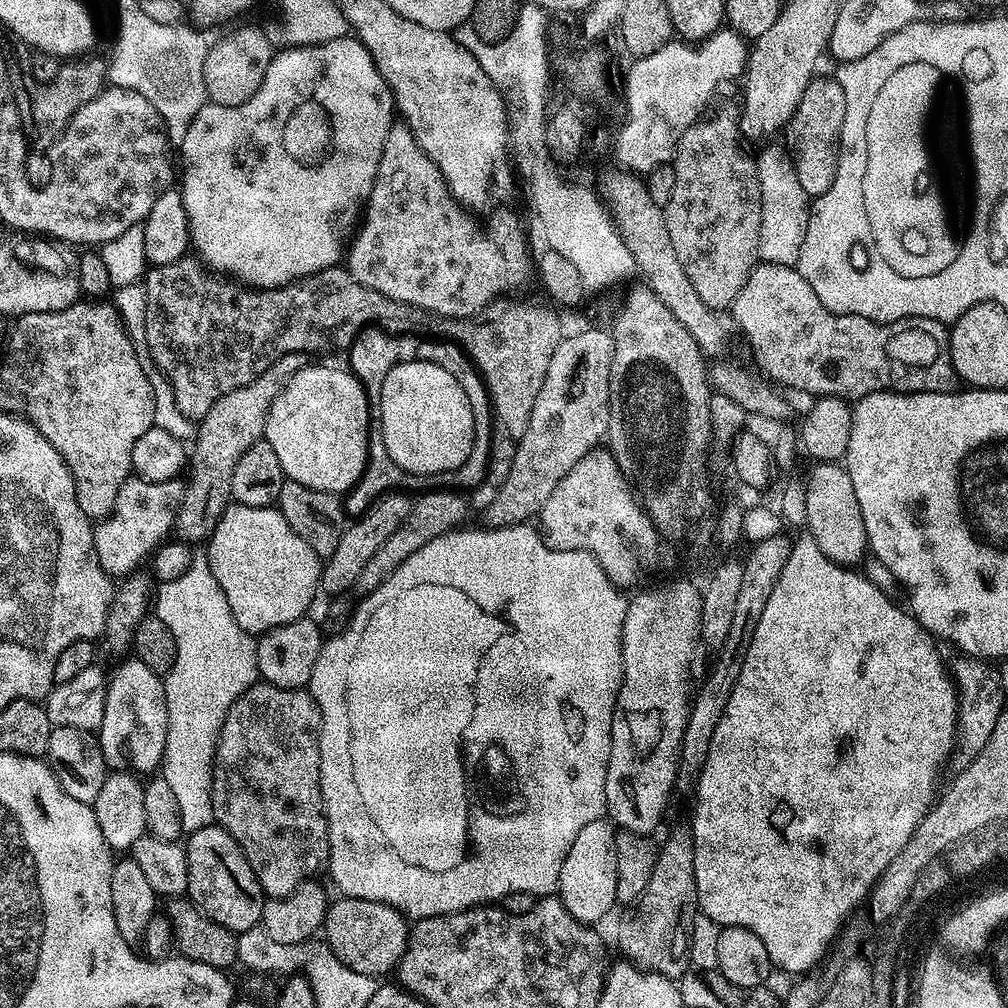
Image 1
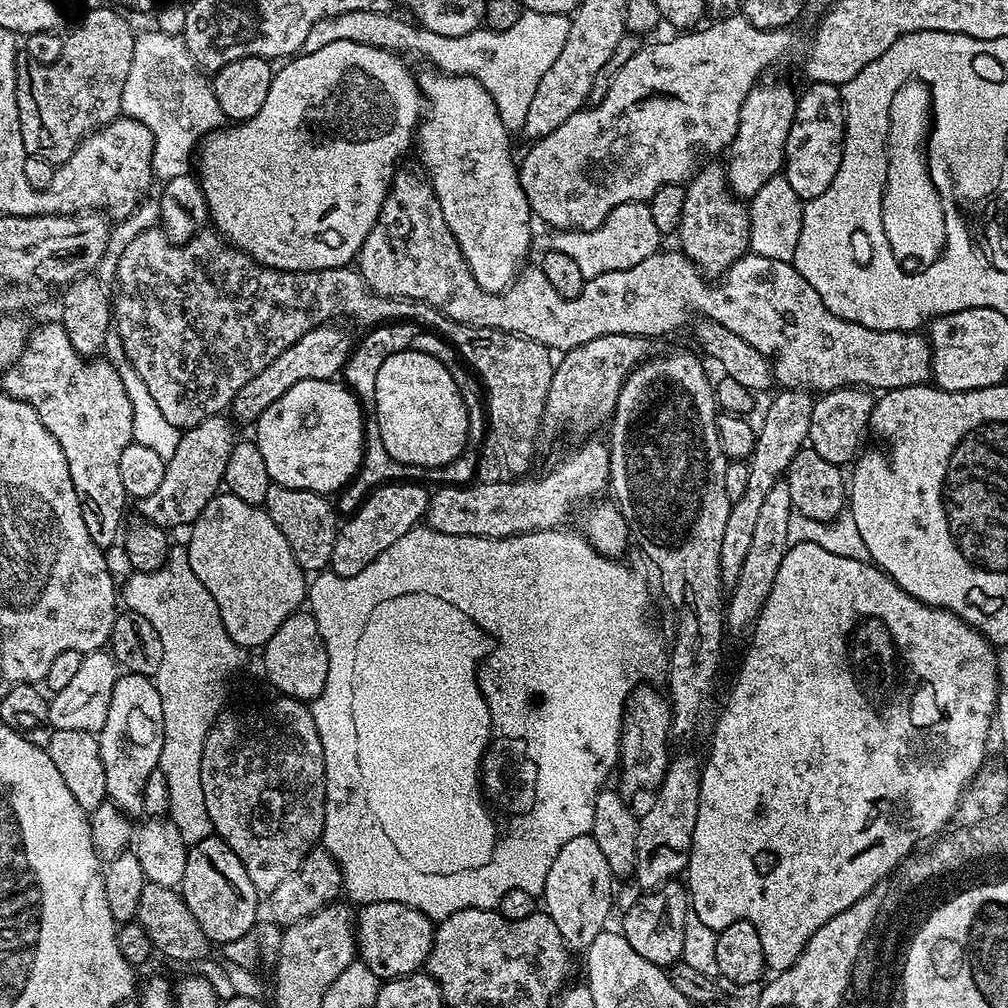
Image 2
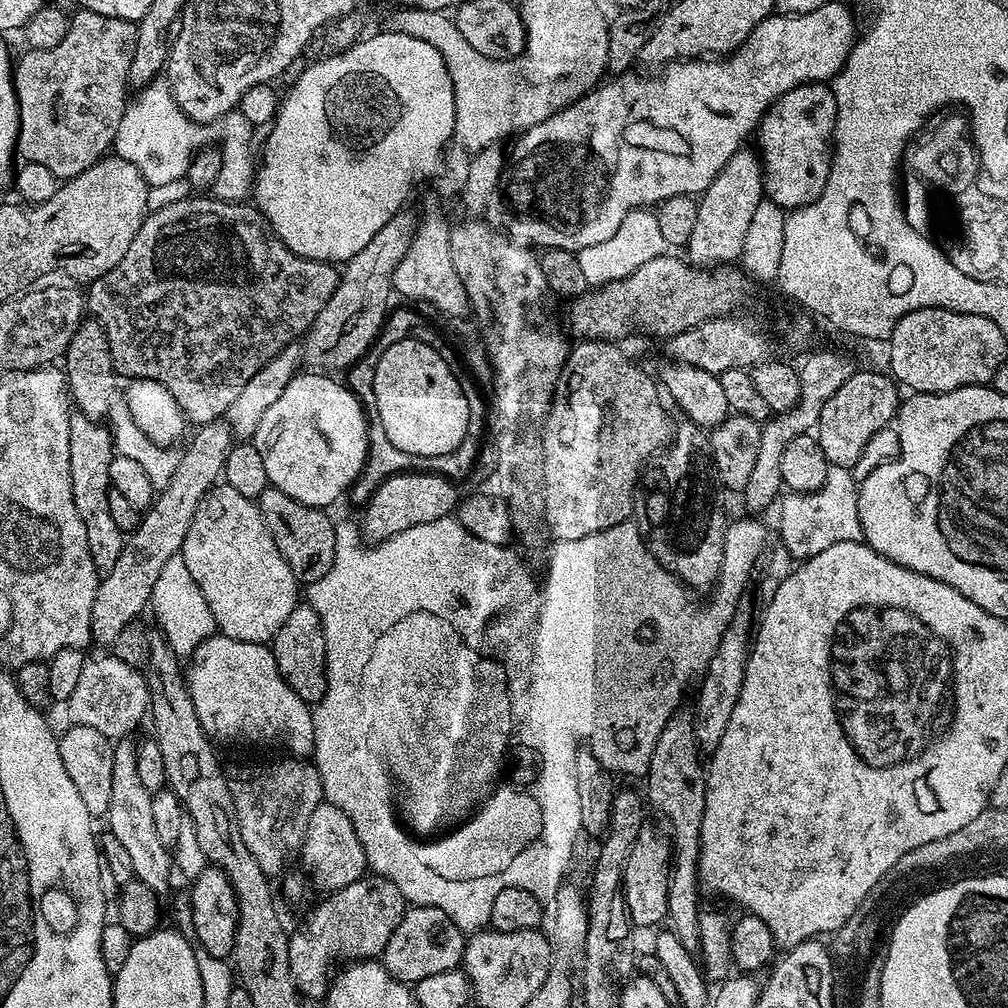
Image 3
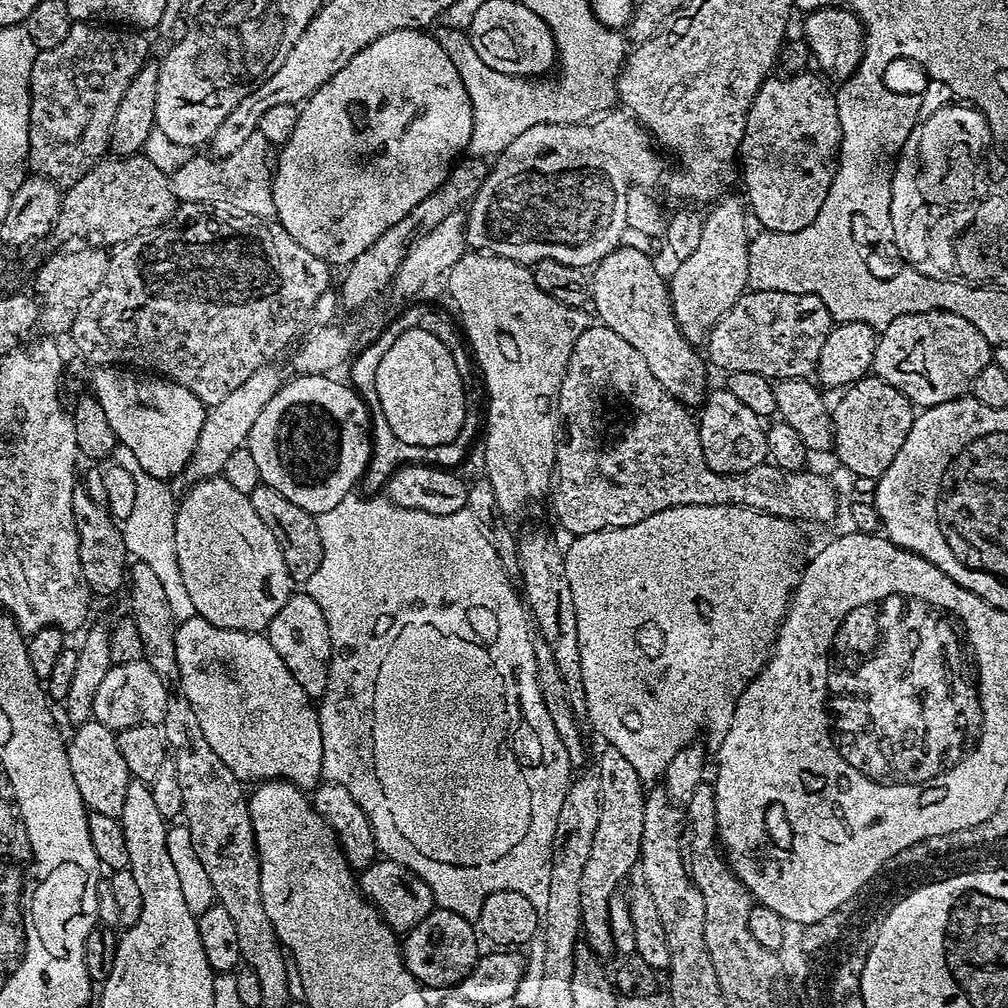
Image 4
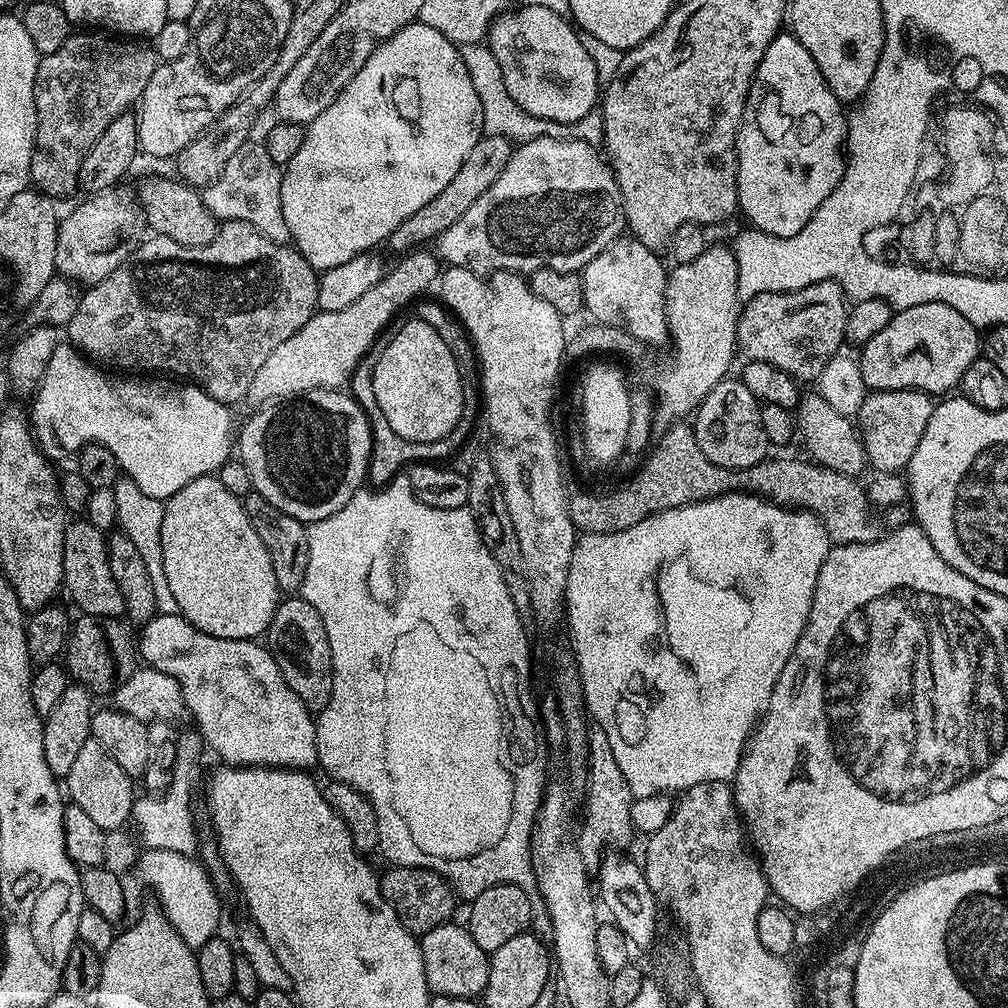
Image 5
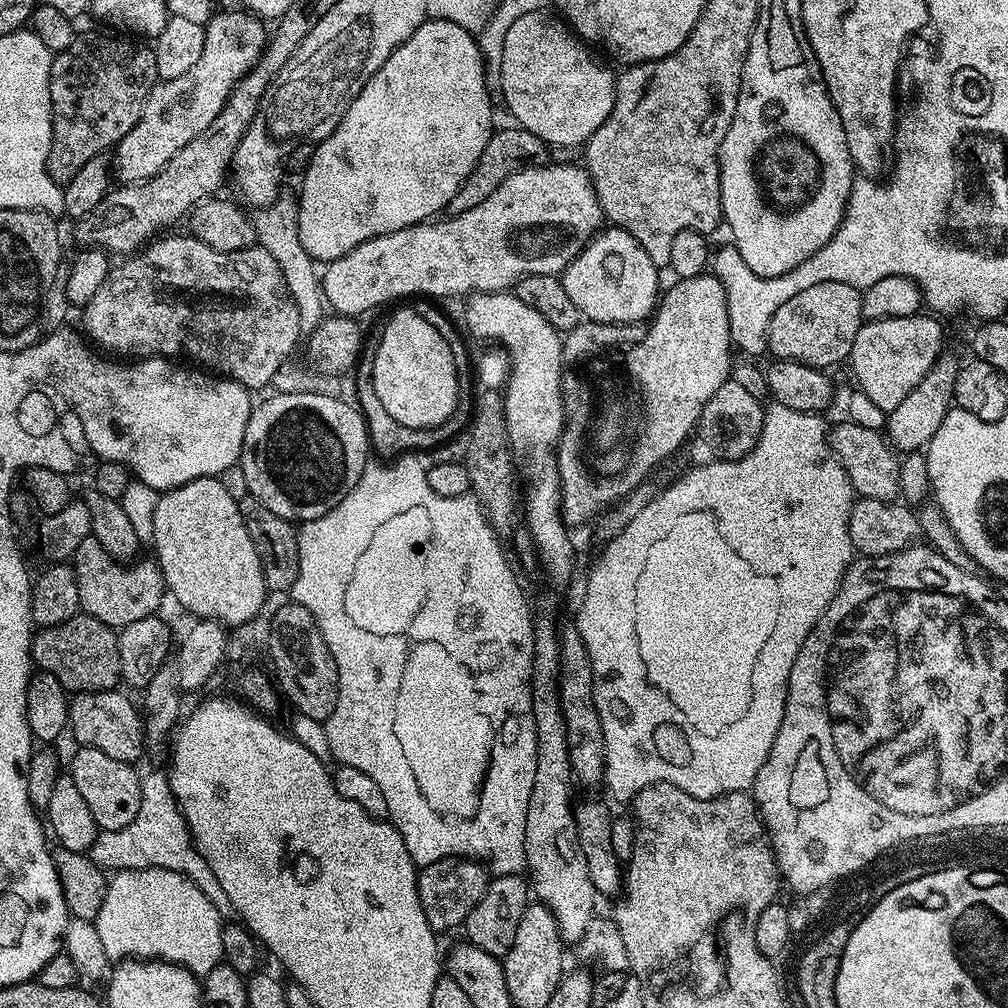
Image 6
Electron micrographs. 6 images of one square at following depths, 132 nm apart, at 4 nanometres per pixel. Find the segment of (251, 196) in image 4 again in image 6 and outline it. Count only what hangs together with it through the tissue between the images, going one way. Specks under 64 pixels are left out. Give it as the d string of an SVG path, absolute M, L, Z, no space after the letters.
M287 190L281 191L272 203L259 209L257 216L251 217L251 221L256 228L259 247L265 248L276 259L282 276L286 278L286 284L298 306L301 325L315 326L325 315L326 301L322 295L322 276L318 271L317 261L310 254L306 254L306 246L302 246L302 238L298 238L297 203L297 197L293 193L291 196Z

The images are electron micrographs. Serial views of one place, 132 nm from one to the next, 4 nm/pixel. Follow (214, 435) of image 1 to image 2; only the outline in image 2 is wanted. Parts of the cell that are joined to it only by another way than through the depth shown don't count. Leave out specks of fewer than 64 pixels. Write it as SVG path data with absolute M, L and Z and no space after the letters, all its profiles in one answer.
M329 322L321 328L310 329L302 334L298 342L294 342L294 346L282 350L282 354L278 354L278 358L274 358L274 362L270 362L266 370L254 374L254 378L250 378L250 382L246 382L246 386L242 386L242 390L238 390L233 398L230 405L231 419L236 422L255 422L266 410L266 406L278 402L278 398L282 398L282 394L286 394L290 386L307 380L331 380L339 377L353 350L354 336L338 325L339 323Z

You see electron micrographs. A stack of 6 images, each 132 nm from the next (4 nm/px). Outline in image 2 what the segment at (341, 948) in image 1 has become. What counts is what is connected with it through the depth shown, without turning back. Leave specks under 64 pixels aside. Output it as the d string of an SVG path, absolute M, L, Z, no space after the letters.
M374 902L363 905L355 913L358 960L370 968L383 982L409 976L427 965L434 942L434 922L416 908L402 906L402 902Z

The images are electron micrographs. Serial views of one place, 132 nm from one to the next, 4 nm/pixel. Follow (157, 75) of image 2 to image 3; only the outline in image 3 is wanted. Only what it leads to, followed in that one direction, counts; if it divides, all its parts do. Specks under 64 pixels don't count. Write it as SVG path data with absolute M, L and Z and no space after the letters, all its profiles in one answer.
M152 81L145 85L137 96L137 99L135 97L125 105L112 150L117 157L134 164L149 187L185 179L193 157L198 151L213 145L210 143L215 139L222 144L219 149L220 161L222 164L228 164L228 168L236 164L236 152L240 152L240 148L248 144L248 174L255 177L258 158L254 135L256 128L239 109L232 109L211 124L199 124L189 119L174 102L172 89L165 81Z

